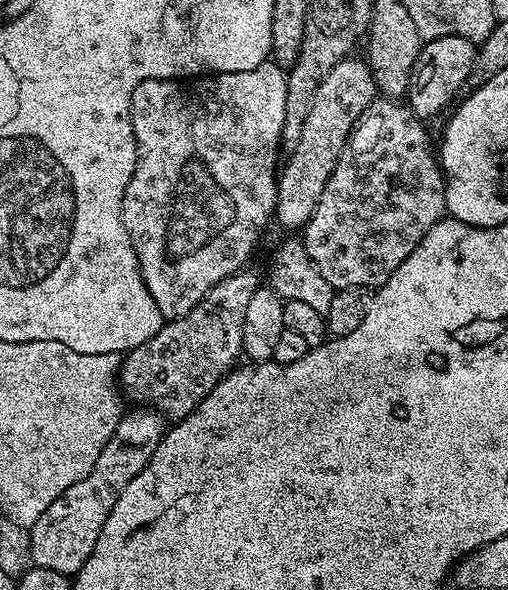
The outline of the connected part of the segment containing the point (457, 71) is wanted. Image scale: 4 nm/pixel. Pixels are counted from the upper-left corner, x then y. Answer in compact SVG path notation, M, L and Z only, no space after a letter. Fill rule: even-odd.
M457 36L429 40L421 47L412 67L412 77L406 93L406 103L415 116L425 122L431 121L431 116L438 115L448 103L451 105L461 95L460 87L463 89L467 85L477 51L477 45Z

